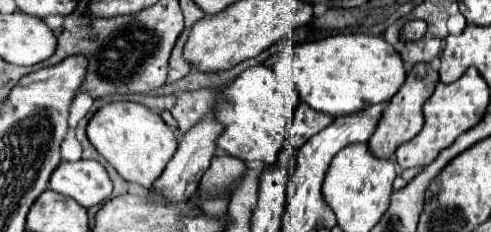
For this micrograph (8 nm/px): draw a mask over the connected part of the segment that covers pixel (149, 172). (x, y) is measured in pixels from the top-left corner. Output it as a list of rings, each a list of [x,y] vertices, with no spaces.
[[[113,101],[103,105],[87,125],[87,139],[123,179],[139,183],[145,189],[153,187],[153,181],[163,173],[177,151],[177,137],[161,115],[135,101]]]

